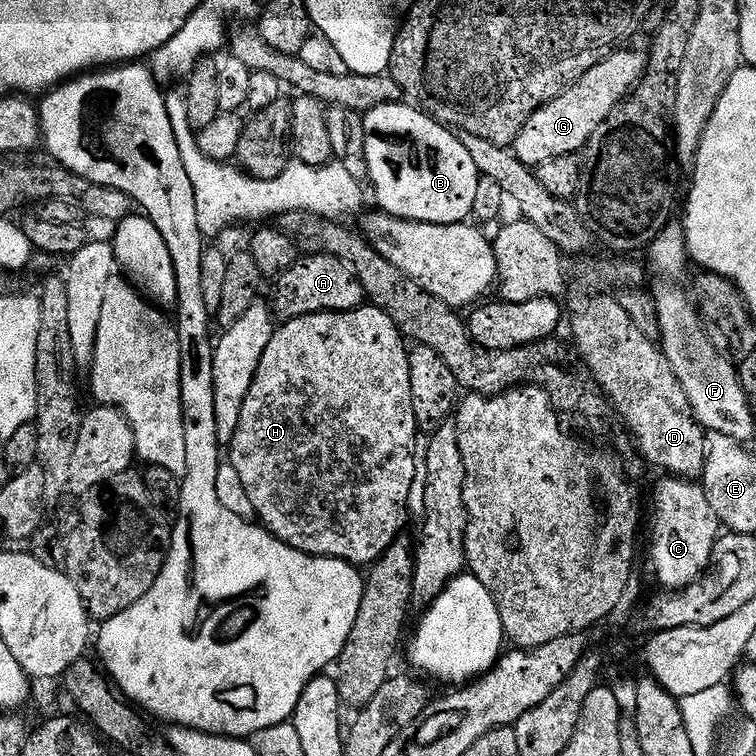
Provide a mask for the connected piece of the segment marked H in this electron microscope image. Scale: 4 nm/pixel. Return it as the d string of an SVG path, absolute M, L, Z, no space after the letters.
M361 306L352 312L315 312L309 316L299 316L283 321L273 331L270 346L266 346L266 354L262 354L262 362L258 362L254 382L250 382L246 402L242 402L242 414L238 414L238 430L234 430L230 445L230 463L242 477L242 486L246 486L246 495L250 497L250 503L256 511L255 519L294 550L308 556L344 560L353 566L371 566L401 535L404 515L410 509L412 488L418 482L418 429L414 418L414 402L410 398L409 349L404 348L404 344L406 345L405 337L400 335L398 326L394 326L392 319L382 310L371 306Z

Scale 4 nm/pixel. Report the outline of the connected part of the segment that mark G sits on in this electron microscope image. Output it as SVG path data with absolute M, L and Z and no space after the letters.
M621 50L610 54L598 66L590 69L582 79L572 84L561 96L543 104L526 122L526 126L518 134L514 145L514 153L521 163L530 169L537 169L542 162L550 162L550 158L562 158L579 153L588 144L588 139L610 118L616 107L632 93L644 78L648 65L648 57L643 51L628 52Z

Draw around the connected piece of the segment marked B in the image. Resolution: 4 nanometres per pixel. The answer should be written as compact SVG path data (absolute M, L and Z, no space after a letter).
M385 106L363 113L365 124L365 160L369 168L367 183L376 191L379 211L389 212L403 220L431 224L458 224L472 215L474 197L481 174L470 158L470 150L462 146L459 135L433 120L415 106Z

